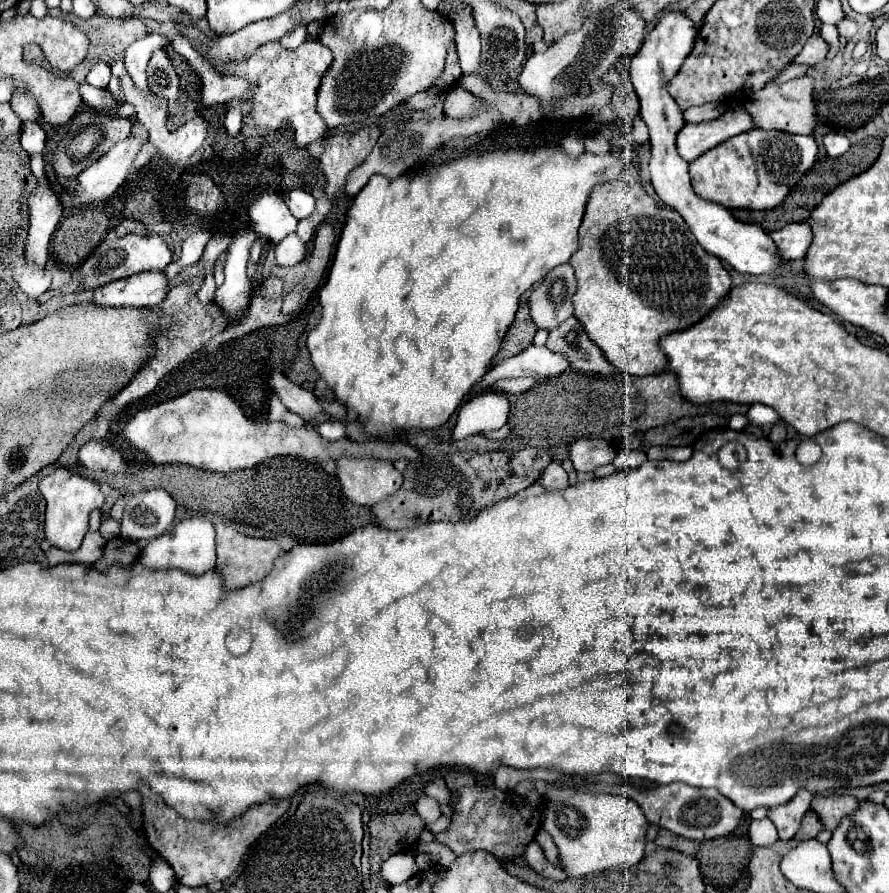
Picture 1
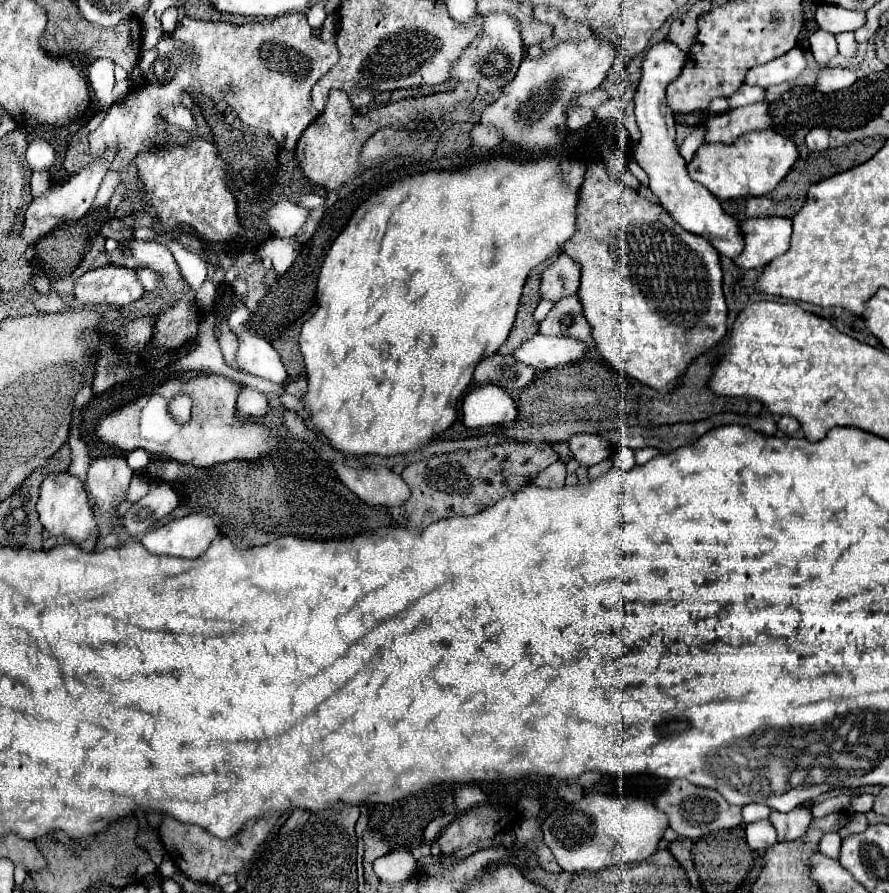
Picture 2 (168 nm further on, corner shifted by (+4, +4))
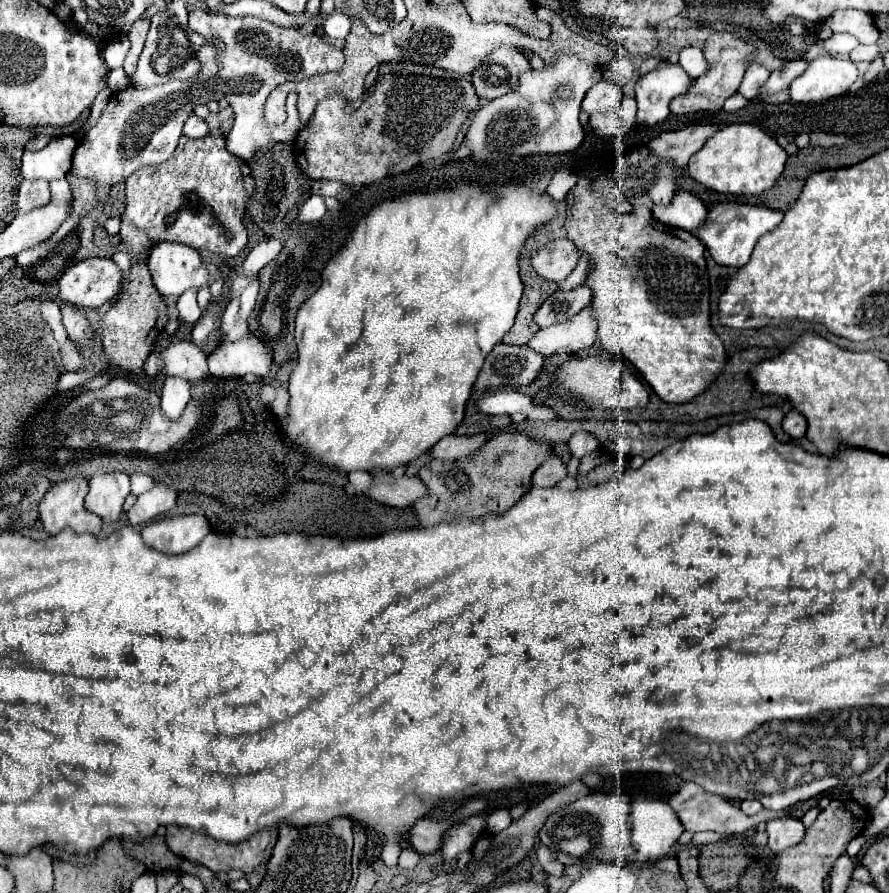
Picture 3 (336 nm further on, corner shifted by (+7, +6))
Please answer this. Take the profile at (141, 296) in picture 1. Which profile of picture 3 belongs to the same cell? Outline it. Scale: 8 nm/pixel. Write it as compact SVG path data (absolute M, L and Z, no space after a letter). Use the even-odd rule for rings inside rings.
M86 258L60 278L60 298L78 308L100 308L122 292L122 270L112 258Z

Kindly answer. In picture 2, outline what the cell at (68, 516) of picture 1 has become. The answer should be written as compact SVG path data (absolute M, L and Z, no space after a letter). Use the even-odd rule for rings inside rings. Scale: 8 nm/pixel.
M67 472L61 474L49 474L41 484L41 494L37 502L39 520L45 526L45 530L51 536L67 536L69 540L81 544L89 536L99 532L99 526L95 522L95 514L87 502L87 492L83 488L83 482L77 476L71 476Z

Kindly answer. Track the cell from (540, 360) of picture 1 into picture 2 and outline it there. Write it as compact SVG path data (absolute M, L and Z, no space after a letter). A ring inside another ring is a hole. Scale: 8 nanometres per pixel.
M535 334L513 356L535 370L549 370L569 362L577 362L587 354L587 346L569 336Z

